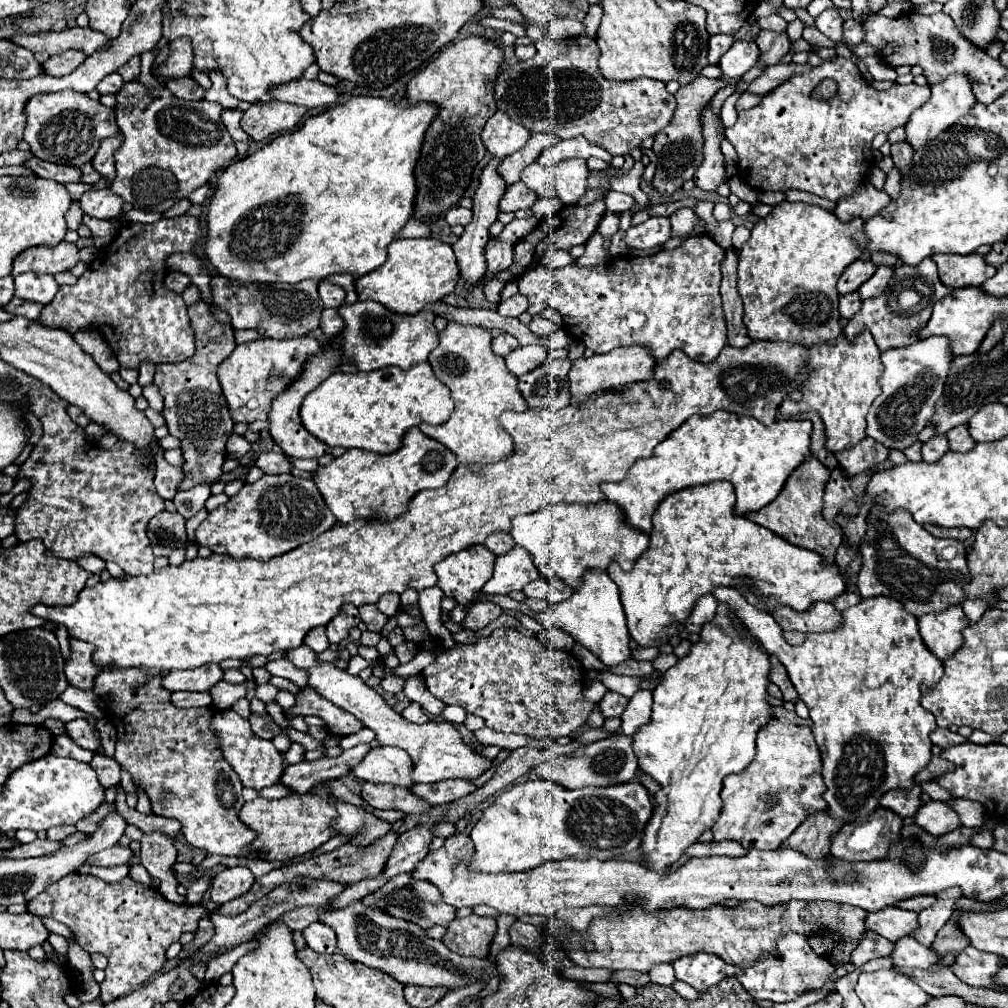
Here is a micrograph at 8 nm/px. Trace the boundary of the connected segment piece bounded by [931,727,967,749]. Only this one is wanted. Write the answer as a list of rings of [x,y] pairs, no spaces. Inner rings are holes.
[[[937,727],[933,733],[931,733],[931,741],[935,743],[935,745],[939,745],[939,747],[951,747],[951,745],[959,745],[959,743],[965,743],[967,739],[965,737],[961,737],[959,733],[953,733],[953,731],[949,731],[949,729],[941,729],[941,727]]]

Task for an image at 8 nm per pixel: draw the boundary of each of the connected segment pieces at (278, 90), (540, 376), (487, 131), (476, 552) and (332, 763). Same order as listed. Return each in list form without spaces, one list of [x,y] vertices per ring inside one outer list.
[[[299,79],[299,81],[289,81],[283,85],[273,85],[267,93],[271,93],[273,99],[295,103],[295,105],[305,105],[309,109],[313,107],[329,107],[337,101],[337,89],[331,85],[325,85],[321,81],[309,81],[309,79]]]
[[[547,359],[533,371],[519,377],[519,391],[529,407],[561,409],[569,405],[569,359]]]
[[[497,111],[485,123],[481,137],[491,155],[507,157],[517,149],[521,149],[531,135],[527,129],[523,129],[523,125],[519,125],[517,121],[511,121],[507,113]]]
[[[471,545],[463,553],[453,553],[435,565],[439,587],[459,605],[469,605],[493,573],[495,555],[485,545]]]
[[[361,743],[349,751],[345,751],[339,757],[321,757],[317,761],[301,761],[297,765],[287,765],[281,777],[281,783],[297,795],[305,795],[311,787],[315,787],[319,781],[339,779],[349,773],[353,765],[357,765],[371,745]]]

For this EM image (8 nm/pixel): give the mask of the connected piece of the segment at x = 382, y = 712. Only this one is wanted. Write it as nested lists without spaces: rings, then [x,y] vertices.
[[[301,645],[299,649],[289,649],[285,651],[285,659],[291,661],[297,669],[303,669],[307,673],[307,685],[319,691],[321,697],[353,713],[363,723],[363,727],[369,727],[377,735],[379,745],[393,745],[405,749],[413,759],[413,771],[411,771],[413,783],[437,783],[445,779],[477,779],[491,767],[491,761],[483,759],[477,751],[473,751],[469,745],[461,741],[459,731],[449,721],[439,721],[439,723],[427,721],[423,725],[405,721],[361,677],[341,671],[333,663],[319,661],[313,649],[307,649],[305,645]]]

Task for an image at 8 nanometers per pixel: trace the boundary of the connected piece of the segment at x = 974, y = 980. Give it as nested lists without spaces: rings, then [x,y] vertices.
[[[967,947],[959,953],[951,971],[967,985],[997,989],[991,977],[997,973],[1001,965],[1005,965],[1005,961],[999,961],[999,957],[995,957],[993,953],[979,953],[977,949]]]

